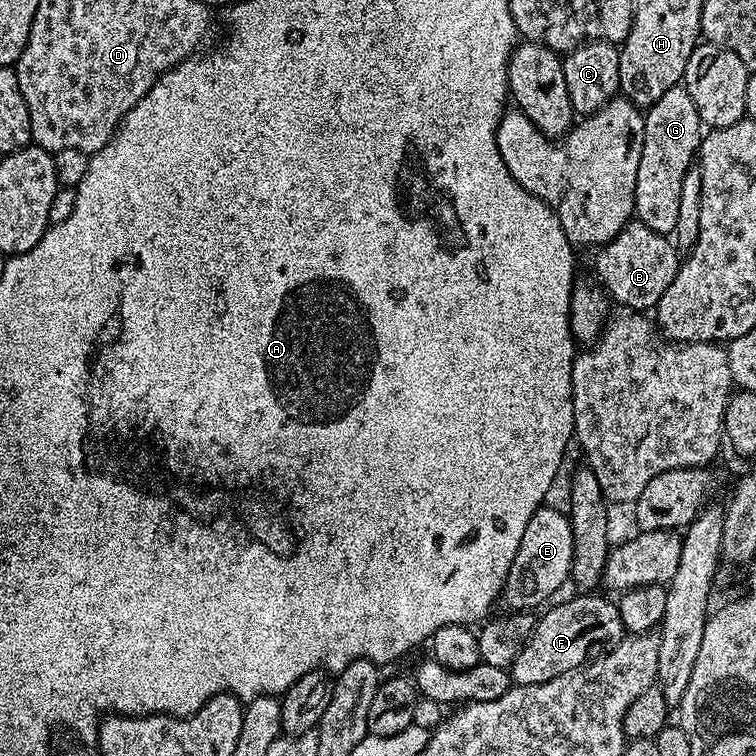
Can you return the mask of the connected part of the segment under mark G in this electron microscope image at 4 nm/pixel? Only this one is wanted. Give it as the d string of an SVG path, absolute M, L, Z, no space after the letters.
M683 86L666 90L654 106L644 112L644 141L642 158L638 162L636 183L635 219L650 230L672 234L678 217L679 199L682 193L682 178L693 167L702 139L700 115L694 106L694 98Z

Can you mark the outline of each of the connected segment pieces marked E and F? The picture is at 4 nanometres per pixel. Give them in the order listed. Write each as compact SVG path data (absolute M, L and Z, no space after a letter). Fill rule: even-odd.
M542 506L530 518L528 532L522 534L520 554L514 558L504 579L502 604L508 610L532 610L535 604L543 602L547 596L555 594L560 584L567 585L572 574L574 558L574 538L572 521L556 508ZM522 572L523 576L520 576Z
M573 595L573 600L568 600L565 604L556 604L544 617L539 617L527 648L512 661L511 675L521 685L550 682L555 676L575 672L589 663L588 644L615 646L624 639L626 629L620 617L619 603L607 595L600 595Z

